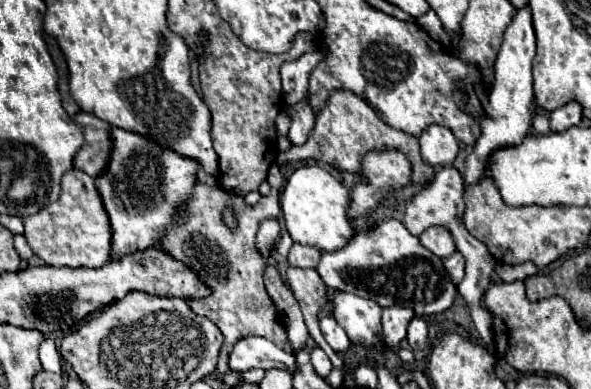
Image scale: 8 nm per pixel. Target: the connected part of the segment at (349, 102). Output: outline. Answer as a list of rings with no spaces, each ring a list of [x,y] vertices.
[[[348,90],[332,92],[330,98],[328,98],[326,108],[316,118],[316,124],[314,124],[314,130],[312,130],[308,142],[304,146],[292,146],[290,150],[280,152],[276,162],[278,162],[278,166],[282,166],[282,164],[314,158],[318,162],[330,164],[330,166],[340,168],[344,172],[360,174],[362,160],[372,150],[400,150],[402,154],[408,156],[408,160],[412,164],[410,184],[412,186],[426,186],[426,184],[430,184],[430,180],[434,176],[434,170],[422,162],[418,138],[388,126],[368,102],[364,102],[362,98],[358,98],[356,94],[352,94]]]

